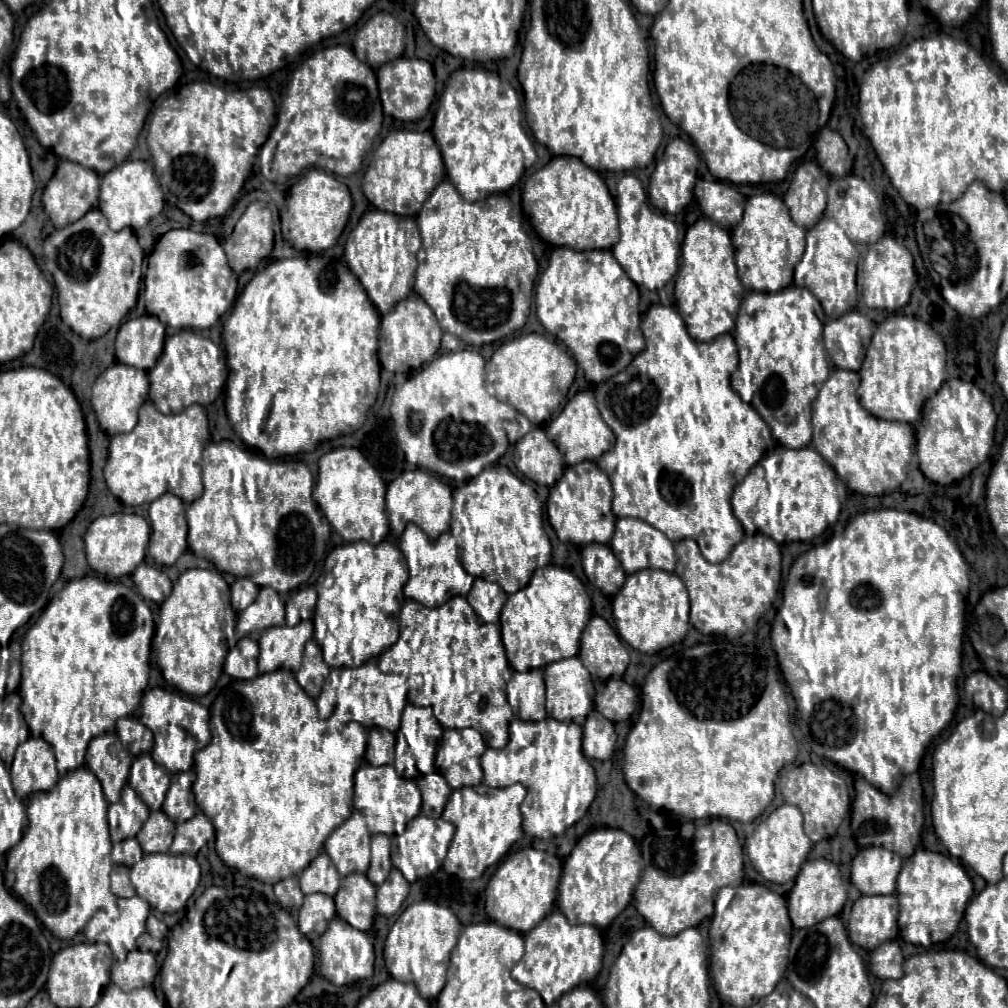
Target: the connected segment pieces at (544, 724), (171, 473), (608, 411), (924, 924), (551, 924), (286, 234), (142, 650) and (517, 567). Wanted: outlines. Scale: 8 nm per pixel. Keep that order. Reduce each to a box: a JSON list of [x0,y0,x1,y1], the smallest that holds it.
[[481,717,597,839],[103,401,212,507],[595,305,777,563],[895,849,973,947],[511,911,603,1007],[280,169,353,251],[21,577,153,775],[451,465,551,593]]

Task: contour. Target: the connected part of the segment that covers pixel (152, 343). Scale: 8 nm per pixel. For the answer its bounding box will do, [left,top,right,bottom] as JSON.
[115,315,165,371]

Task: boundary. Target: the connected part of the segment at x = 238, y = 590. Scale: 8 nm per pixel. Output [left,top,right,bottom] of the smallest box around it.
[231,577,259,611]

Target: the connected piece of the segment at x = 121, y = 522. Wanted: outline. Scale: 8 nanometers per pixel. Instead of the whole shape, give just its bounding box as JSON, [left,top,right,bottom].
[85,513,151,577]

